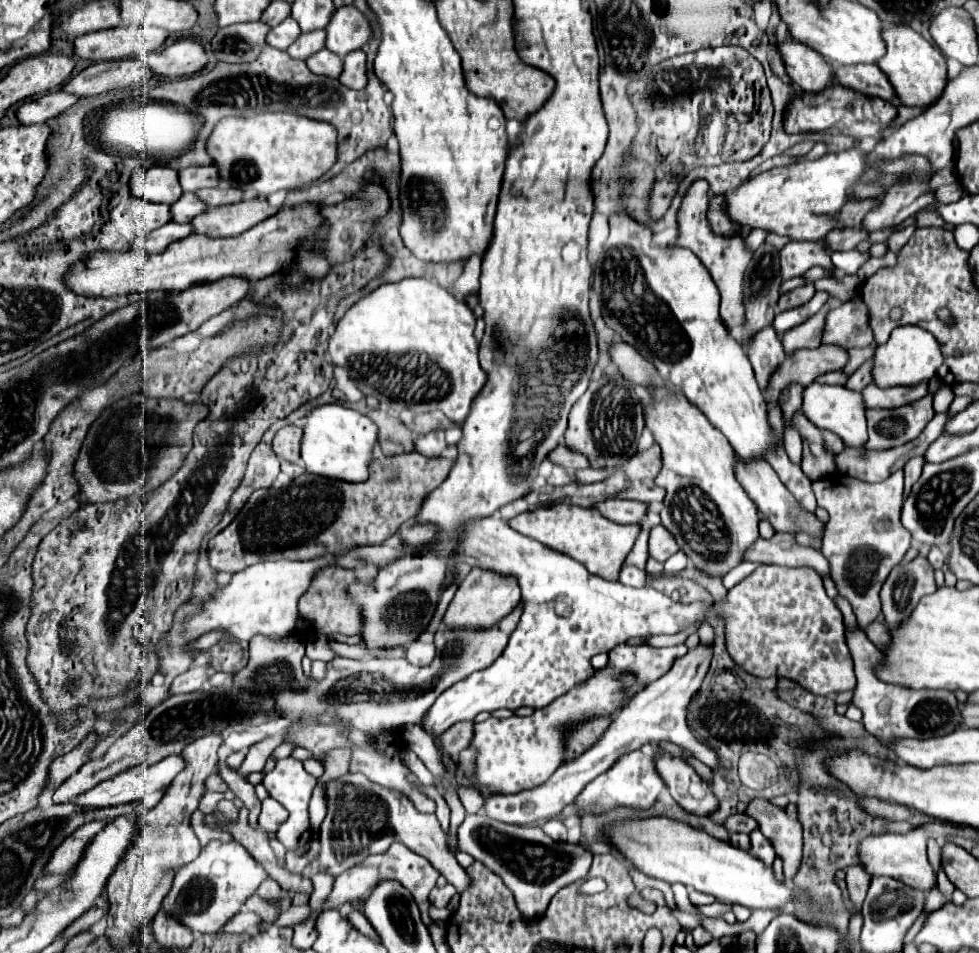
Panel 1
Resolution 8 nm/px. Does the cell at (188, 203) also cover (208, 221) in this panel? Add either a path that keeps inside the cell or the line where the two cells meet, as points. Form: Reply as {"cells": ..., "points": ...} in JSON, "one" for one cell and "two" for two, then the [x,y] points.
{"cells":"two","points":[[191,223],[197,216],[199,216],[200,213],[206,212],[206,209],[208,208]]}

